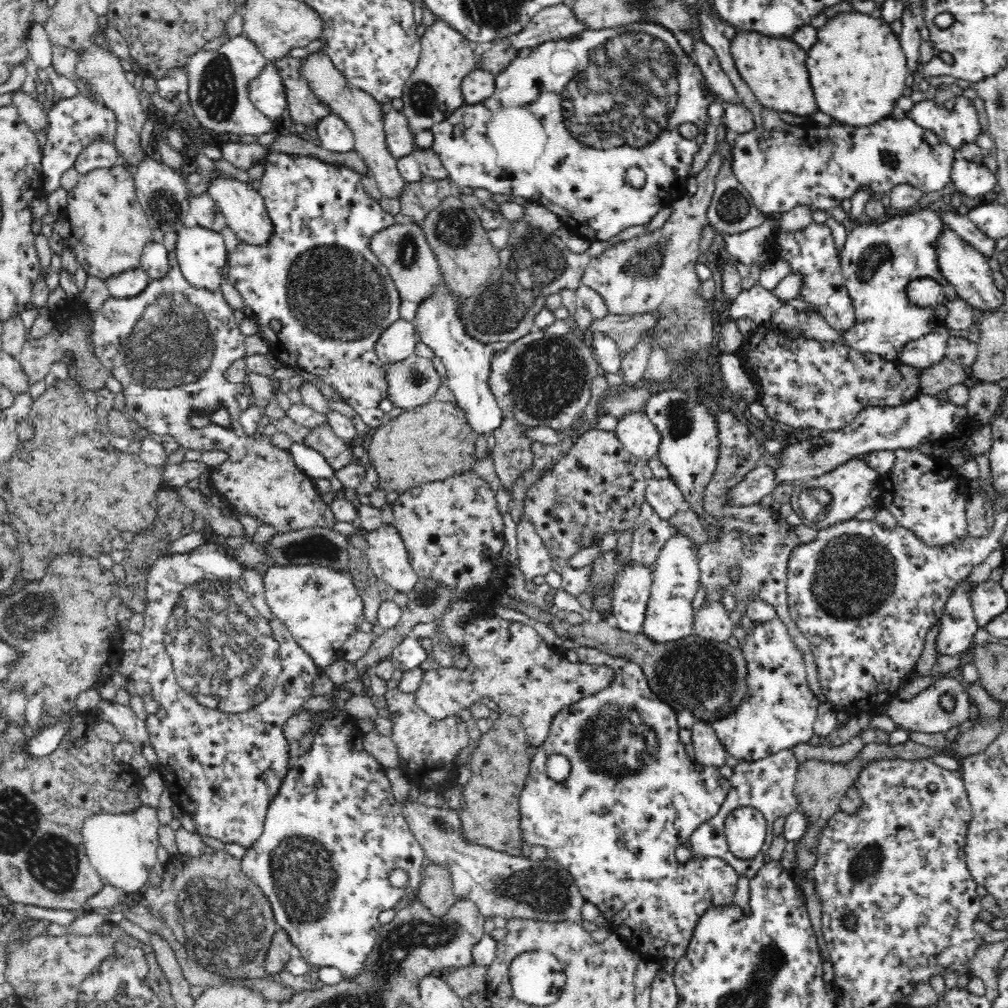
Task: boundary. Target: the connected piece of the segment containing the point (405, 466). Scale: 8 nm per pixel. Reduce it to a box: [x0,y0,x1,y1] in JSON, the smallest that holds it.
[365,400,477,494]

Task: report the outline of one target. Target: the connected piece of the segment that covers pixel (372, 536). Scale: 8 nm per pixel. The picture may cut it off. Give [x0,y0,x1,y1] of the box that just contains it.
[366,523,419,590]

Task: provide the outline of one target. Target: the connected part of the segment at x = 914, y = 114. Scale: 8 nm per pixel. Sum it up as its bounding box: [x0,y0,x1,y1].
[886,95,984,155]

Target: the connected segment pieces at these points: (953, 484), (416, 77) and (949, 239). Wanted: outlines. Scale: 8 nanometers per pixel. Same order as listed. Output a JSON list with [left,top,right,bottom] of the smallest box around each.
[[876,447,971,547],[401,20,478,133],[934,222,1004,313]]

